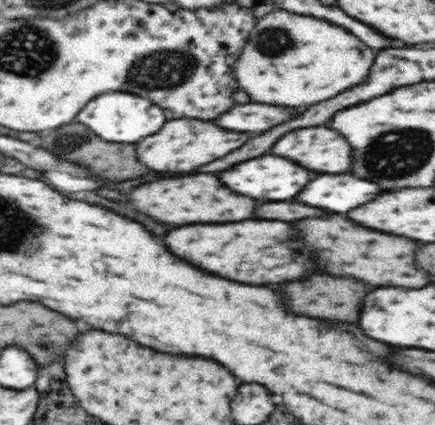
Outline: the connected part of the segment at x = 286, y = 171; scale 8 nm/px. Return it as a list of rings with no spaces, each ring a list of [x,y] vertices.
[[[269,154],[269,156],[247,160],[235,168],[223,172],[219,178],[223,184],[227,184],[229,188],[233,188],[239,194],[253,196],[257,200],[285,202],[285,200],[295,200],[295,194],[299,194],[299,190],[303,190],[303,186],[307,186],[307,178],[315,178],[315,172],[303,170],[301,166],[295,166],[295,162],[291,162],[287,158]]]

